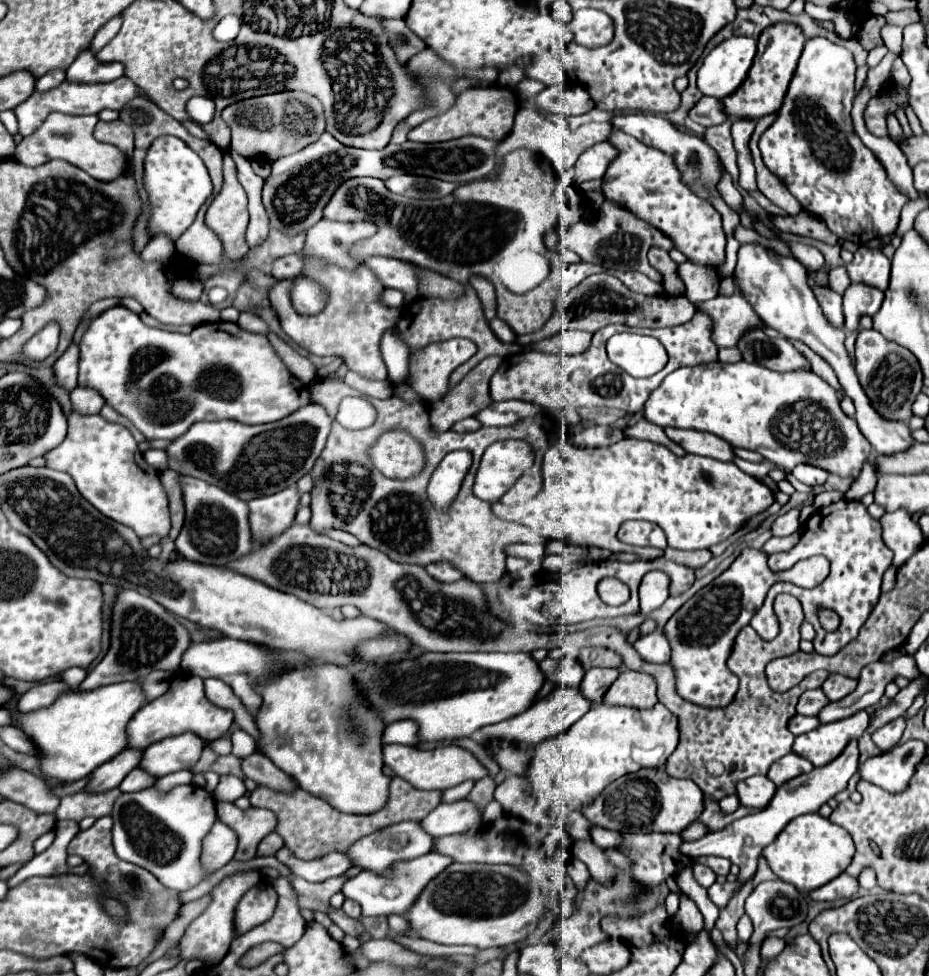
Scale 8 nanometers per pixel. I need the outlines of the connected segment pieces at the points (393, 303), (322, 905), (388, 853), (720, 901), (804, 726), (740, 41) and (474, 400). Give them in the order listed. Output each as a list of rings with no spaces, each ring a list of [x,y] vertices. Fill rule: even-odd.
[[[386,288],[384,290],[384,303],[390,307],[402,307],[404,305],[404,294],[397,289]]]
[[[346,875],[340,877],[332,877],[326,879],[322,883],[308,883],[300,877],[296,877],[292,881],[294,889],[298,891],[298,905],[300,907],[308,907],[312,911],[326,911],[328,909],[328,901],[334,893],[340,891],[340,887],[348,881]]]
[[[402,821],[402,823],[384,827],[380,831],[374,831],[372,835],[358,839],[348,849],[348,855],[354,859],[354,865],[358,865],[362,869],[370,869],[370,871],[376,871],[380,875],[390,875],[392,863],[402,861],[402,859],[420,857],[432,849],[432,843],[434,843],[434,839],[420,827],[420,821]]]
[[[716,881],[716,883],[708,889],[708,897],[712,899],[712,903],[714,903],[716,907],[724,909],[724,907],[726,907],[726,903],[730,901],[730,897],[732,897],[734,887],[736,887],[736,883],[730,883],[730,881],[718,883],[718,881]]]
[[[794,715],[790,719],[790,725],[788,729],[794,733],[794,735],[800,735],[800,733],[806,733],[806,731],[812,731],[820,725],[820,721],[816,717],[804,717],[804,715]]]
[[[730,37],[710,51],[698,71],[698,89],[703,95],[724,99],[746,79],[756,41],[752,37]]]
[[[486,357],[456,387],[452,387],[442,401],[432,405],[430,421],[436,431],[448,431],[452,423],[474,417],[476,411],[482,411],[488,407],[488,403],[492,403],[488,395],[488,383],[500,361],[502,357]]]

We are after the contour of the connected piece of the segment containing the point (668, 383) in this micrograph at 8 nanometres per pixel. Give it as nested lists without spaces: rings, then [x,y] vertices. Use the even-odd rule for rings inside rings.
[[[716,361],[696,367],[680,367],[672,371],[656,391],[652,391],[644,409],[644,417],[660,427],[680,427],[680,429],[714,433],[732,447],[756,451],[764,459],[782,465],[786,471],[792,471],[798,463],[808,463],[822,467],[830,473],[856,479],[872,453],[872,447],[860,433],[856,419],[846,417],[844,411],[840,409],[840,399],[836,391],[812,371],[776,373],[746,361],[740,363]]]

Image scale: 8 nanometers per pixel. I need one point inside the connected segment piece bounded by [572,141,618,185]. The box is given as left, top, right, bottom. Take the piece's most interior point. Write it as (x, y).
(592, 164)

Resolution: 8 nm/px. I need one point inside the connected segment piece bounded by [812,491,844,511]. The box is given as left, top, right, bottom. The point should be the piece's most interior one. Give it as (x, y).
(823, 498)

